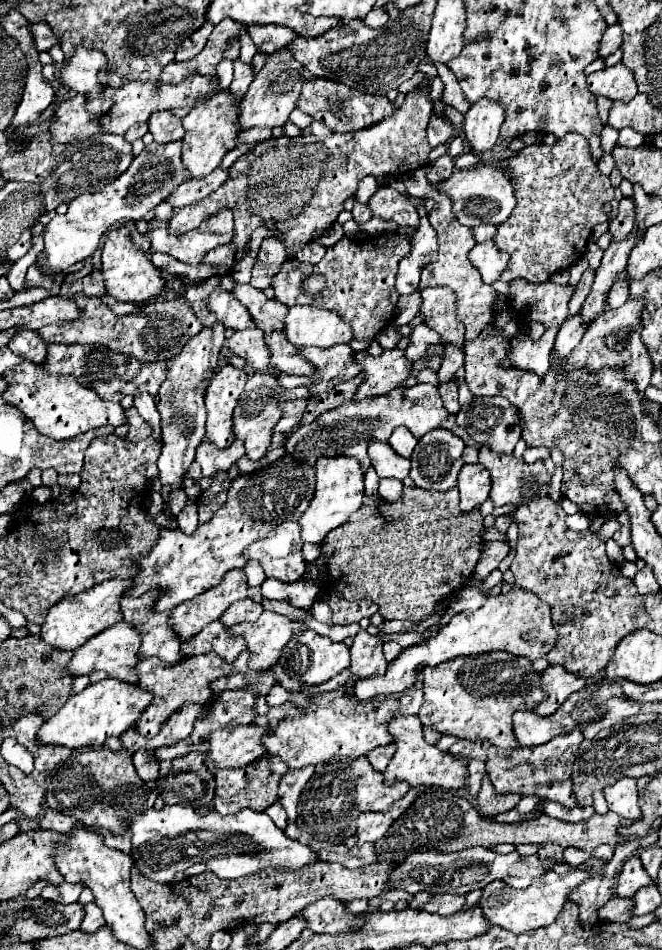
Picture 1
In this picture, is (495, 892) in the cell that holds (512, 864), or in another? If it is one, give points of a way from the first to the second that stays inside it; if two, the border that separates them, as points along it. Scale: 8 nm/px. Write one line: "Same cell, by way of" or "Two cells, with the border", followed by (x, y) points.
Two cells, with the border (482, 889), (494, 881), (503, 881), (506, 885), (516, 889), (527, 889), (534, 879), (543, 877), (547, 872), (554, 871), (558, 875), (566, 874)

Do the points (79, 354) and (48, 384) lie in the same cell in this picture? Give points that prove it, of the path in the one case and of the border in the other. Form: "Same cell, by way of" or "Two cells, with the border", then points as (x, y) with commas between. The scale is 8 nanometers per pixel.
Two cells, with the border (43, 364), (48, 373), (74, 376), (81, 384), (92, 388), (100, 396), (100, 399), (104, 401), (120, 402)

